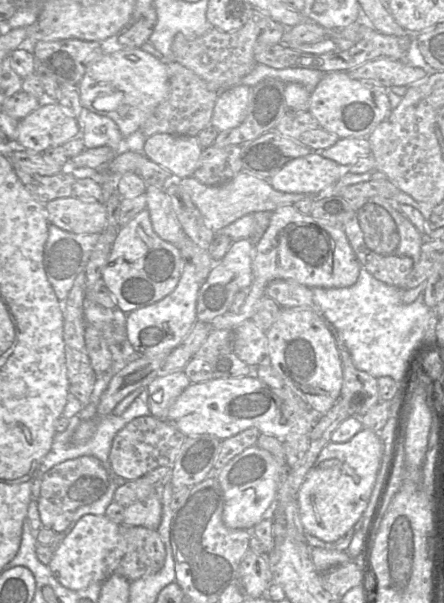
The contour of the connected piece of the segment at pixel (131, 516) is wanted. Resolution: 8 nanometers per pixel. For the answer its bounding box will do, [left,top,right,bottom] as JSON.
[123,493,161,530]

